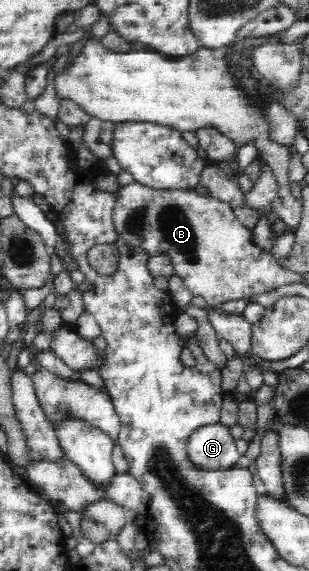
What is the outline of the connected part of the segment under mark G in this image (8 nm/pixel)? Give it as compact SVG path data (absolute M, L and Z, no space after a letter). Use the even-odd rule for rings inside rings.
M208 424L198 428L189 438L186 450L188 459L196 469L204 472L235 468L240 454L227 425Z

